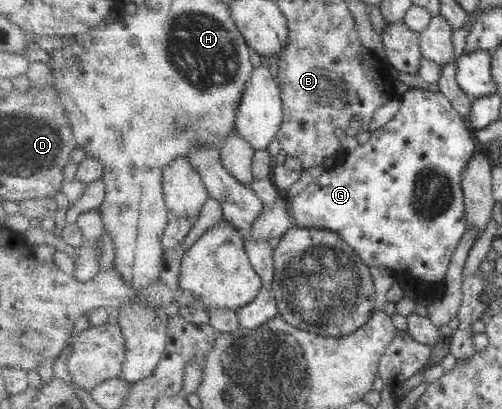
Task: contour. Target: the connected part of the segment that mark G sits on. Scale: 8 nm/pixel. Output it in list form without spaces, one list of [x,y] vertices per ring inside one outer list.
[[[406,89],[401,91],[401,106],[396,115],[385,125],[373,131],[369,140],[357,146],[351,153],[346,154],[343,163],[338,164],[333,170],[325,169],[325,172],[313,180],[301,194],[297,194],[289,200],[290,211],[296,219],[296,225],[304,228],[321,228],[334,231],[343,237],[344,241],[357,250],[361,259],[369,267],[385,266],[389,269],[409,271],[417,279],[423,281],[443,281],[448,274],[453,254],[460,244],[461,238],[469,230],[468,213],[464,202],[463,175],[465,166],[470,159],[481,150],[480,145],[475,145],[471,139],[471,129],[465,125],[463,116],[452,106],[452,100],[444,93],[427,91],[423,89]]]

